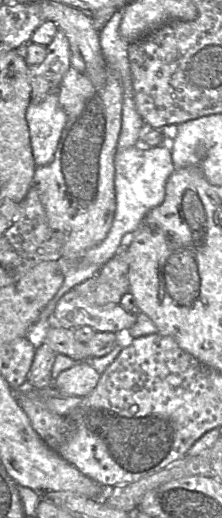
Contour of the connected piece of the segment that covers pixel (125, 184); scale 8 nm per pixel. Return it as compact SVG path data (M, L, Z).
M162 143L148 150L141 150L135 146L124 150L117 150L114 158L114 166L116 210L111 228L103 241L83 254L85 266L65 275L59 290L42 309L33 331L31 331L31 334L27 335L28 339L35 347L45 342L46 332L48 330L46 319L54 312L56 304L61 297L69 292L74 286L82 283L86 279L94 277L99 269L121 249L127 241L126 239L138 229L145 215L164 201L166 181L175 170L171 158L171 151L162 146Z

